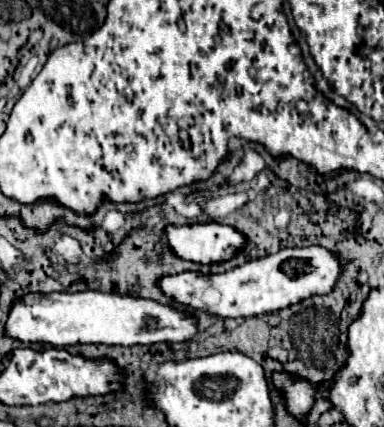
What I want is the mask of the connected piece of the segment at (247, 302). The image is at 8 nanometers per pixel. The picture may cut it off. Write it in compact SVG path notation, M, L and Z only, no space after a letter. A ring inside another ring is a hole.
M310 245L282 249L274 255L250 261L222 275L202 275L188 271L174 277L162 277L160 287L166 295L192 309L204 309L220 317L254 317L276 313L312 295L332 293L332 285L336 285L342 271L344 263L340 257L332 257L332 253L328 253L328 249L322 245Z

